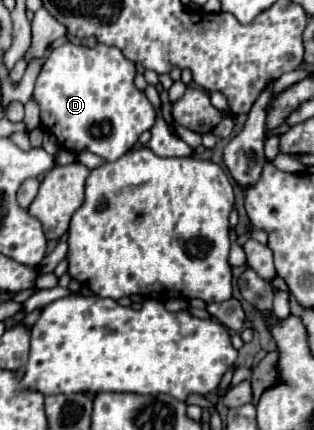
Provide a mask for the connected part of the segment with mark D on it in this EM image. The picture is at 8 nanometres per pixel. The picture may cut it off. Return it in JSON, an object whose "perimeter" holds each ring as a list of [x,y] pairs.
{"perimeter":[[[63,44],[47,56],[45,72],[37,76],[33,100],[39,104],[41,110],[41,128],[55,136],[59,146],[69,152],[83,152],[89,150],[93,154],[99,154],[107,162],[119,160],[145,132],[151,130],[155,124],[155,106],[149,102],[149,98],[135,88],[135,64],[127,60],[119,48],[97,44],[97,48],[85,48],[77,44]]]}

